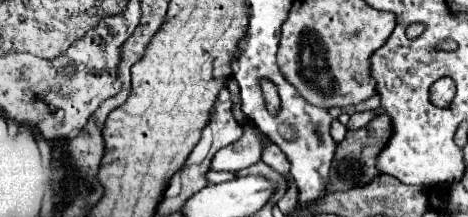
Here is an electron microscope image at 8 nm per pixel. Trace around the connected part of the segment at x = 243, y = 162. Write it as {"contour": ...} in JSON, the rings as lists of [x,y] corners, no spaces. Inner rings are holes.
{"contour":[[[245,126],[243,136],[219,150],[211,160],[211,170],[227,170],[227,172],[239,172],[255,162],[261,160],[261,140],[259,130],[253,126]]]}

